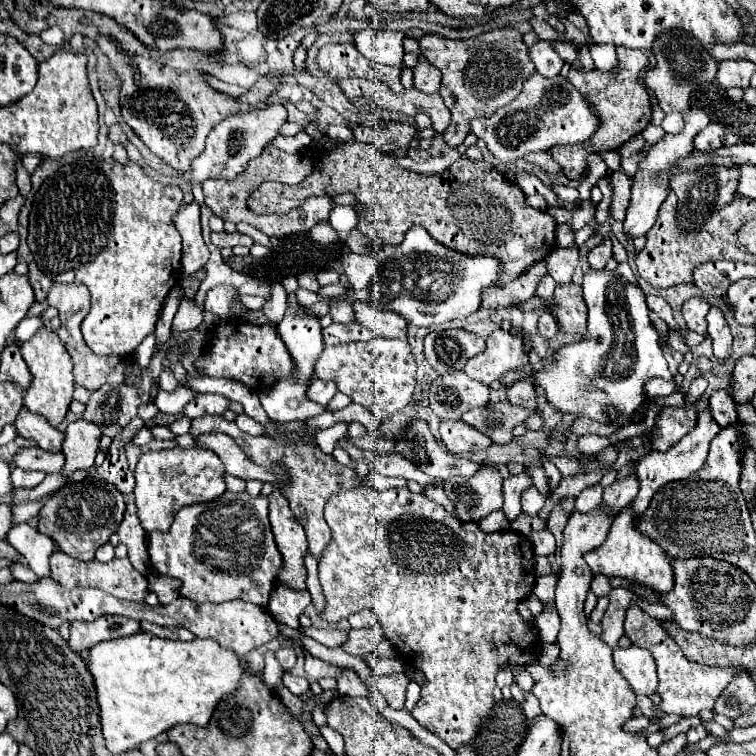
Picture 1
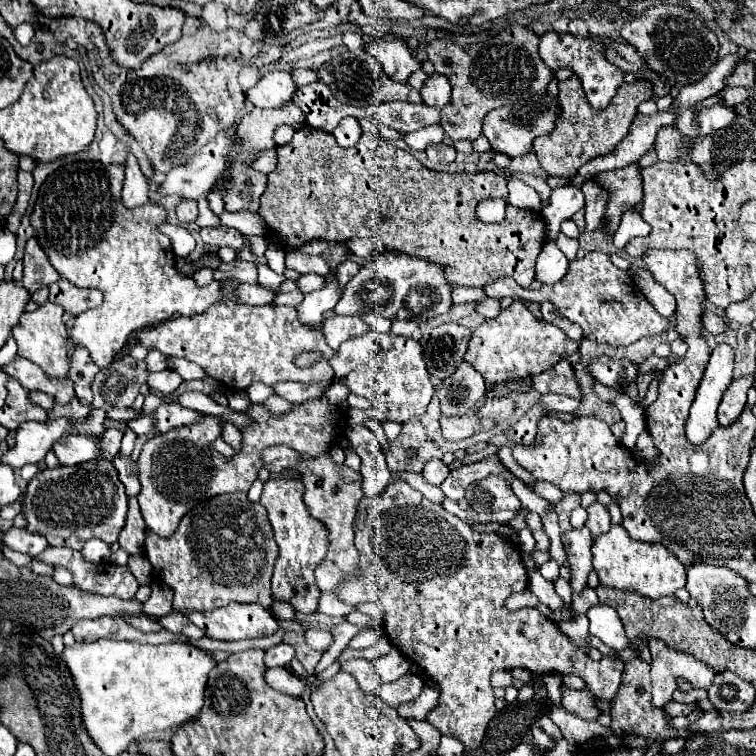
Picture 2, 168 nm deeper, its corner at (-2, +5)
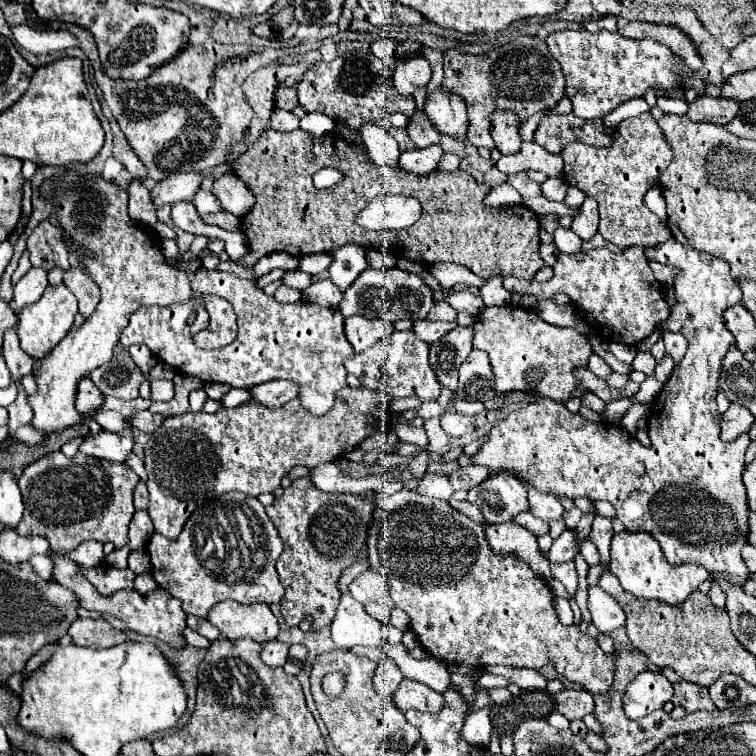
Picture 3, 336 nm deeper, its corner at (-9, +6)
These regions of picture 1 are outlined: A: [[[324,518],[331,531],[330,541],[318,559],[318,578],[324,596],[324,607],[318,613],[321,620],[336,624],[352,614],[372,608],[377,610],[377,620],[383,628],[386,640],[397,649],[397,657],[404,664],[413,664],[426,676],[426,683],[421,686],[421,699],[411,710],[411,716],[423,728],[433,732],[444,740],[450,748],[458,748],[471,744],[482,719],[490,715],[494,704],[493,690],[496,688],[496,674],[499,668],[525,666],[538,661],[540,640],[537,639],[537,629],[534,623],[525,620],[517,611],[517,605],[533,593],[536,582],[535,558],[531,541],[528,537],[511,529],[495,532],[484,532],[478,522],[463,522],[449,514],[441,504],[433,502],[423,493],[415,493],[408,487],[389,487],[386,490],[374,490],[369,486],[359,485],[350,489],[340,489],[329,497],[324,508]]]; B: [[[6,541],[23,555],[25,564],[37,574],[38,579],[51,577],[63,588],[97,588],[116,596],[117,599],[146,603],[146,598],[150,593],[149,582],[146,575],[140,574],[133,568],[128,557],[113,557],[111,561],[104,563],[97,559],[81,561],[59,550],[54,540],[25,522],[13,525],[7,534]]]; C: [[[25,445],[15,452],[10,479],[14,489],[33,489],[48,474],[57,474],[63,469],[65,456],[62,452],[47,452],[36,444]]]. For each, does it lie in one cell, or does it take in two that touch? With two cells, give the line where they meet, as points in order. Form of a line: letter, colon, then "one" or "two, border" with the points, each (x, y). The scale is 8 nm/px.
A: one
B: two, border (58, 549), (49, 557), (50, 576)
C: two, border (11, 467), (16, 466), (29, 470), (40, 470), (45, 475)

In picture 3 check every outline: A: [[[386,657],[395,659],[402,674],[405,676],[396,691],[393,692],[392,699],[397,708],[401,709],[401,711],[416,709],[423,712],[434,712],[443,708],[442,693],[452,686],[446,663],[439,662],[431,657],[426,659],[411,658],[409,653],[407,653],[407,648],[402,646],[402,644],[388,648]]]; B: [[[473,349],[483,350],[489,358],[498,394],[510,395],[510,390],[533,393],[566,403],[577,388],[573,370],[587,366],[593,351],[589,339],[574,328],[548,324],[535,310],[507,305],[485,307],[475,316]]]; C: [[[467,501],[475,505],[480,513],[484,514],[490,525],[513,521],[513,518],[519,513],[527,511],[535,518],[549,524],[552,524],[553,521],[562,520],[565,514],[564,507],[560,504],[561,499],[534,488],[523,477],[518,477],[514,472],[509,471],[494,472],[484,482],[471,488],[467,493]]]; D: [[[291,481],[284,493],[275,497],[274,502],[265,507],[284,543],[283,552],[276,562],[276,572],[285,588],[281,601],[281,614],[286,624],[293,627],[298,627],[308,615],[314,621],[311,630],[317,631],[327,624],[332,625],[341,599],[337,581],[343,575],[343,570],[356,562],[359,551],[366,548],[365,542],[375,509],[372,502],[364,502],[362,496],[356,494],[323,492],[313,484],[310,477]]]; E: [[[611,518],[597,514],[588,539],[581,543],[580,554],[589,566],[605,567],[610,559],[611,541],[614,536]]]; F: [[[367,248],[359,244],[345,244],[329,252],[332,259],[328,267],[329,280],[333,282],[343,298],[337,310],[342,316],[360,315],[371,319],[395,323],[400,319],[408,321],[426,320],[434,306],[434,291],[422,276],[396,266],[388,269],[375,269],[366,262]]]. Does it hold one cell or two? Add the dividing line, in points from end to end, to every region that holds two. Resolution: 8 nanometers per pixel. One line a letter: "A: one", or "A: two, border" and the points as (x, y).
A: two, border (405, 678), (419, 680), (441, 693)
B: one
C: two, border (519, 477), (518, 480), (526, 491), (529, 510)
D: one
E: two, border (588, 538), (596, 548), (601, 564)
F: two, border (368, 268), (365, 268), (343, 293)

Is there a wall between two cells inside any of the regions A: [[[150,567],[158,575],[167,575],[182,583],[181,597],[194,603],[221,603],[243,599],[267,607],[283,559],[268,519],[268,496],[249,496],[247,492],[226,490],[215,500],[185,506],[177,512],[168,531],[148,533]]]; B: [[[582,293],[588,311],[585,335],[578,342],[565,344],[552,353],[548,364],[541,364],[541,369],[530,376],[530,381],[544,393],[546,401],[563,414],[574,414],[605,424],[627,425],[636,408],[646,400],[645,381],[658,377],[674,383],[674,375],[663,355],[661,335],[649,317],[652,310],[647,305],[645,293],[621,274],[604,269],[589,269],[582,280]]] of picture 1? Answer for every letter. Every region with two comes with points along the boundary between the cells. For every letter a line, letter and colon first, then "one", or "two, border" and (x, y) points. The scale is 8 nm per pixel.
A: one
B: one

